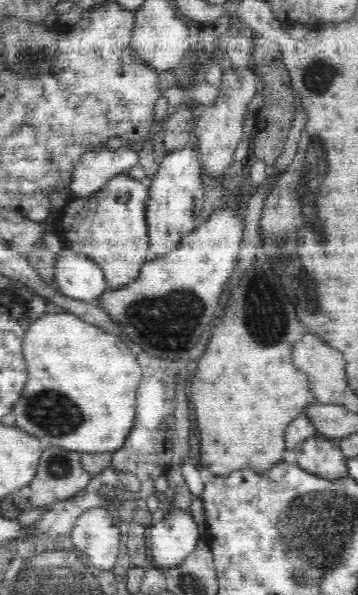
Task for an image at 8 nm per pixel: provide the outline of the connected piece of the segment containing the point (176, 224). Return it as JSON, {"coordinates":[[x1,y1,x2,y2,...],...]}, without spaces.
{"coordinates":[[193,144,166,154,158,172,148,184,146,200,146,224,148,229,149,250,157,256,166,255,178,248,181,240,196,228,194,208,196,198,205,196,203,189,205,179,202,176,202,165,199,154]]}

